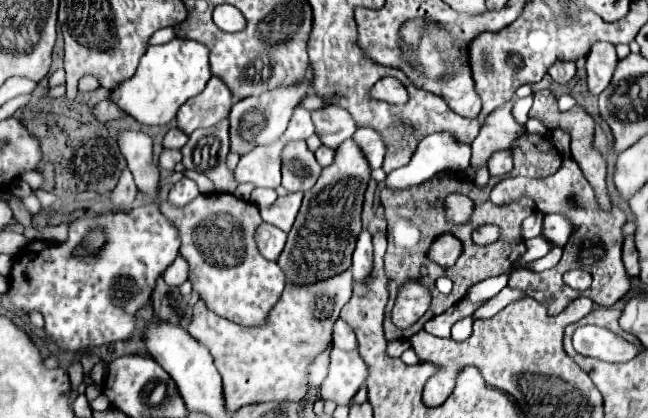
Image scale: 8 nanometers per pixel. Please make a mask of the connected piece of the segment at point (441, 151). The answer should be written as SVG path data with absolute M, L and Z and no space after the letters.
M448 134L426 136L408 166L392 170L384 184L386 188L410 188L430 180L440 170L462 170L470 164L470 146L458 142Z

